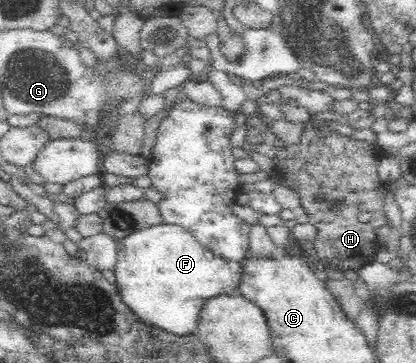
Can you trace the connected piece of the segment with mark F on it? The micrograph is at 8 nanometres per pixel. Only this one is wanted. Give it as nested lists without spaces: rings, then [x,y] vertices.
[[[162,223],[129,234],[118,241],[117,263],[113,269],[122,301],[148,327],[162,329],[174,336],[188,336],[197,331],[202,307],[209,299],[229,294],[238,288],[242,279],[243,263],[215,256],[202,247],[184,227]]]

